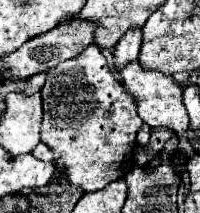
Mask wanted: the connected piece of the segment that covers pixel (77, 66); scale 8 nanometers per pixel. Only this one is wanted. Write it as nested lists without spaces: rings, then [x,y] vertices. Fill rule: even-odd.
[[[97,45],[85,47],[75,59],[67,59],[47,71],[41,97],[41,141],[53,151],[55,163],[71,185],[83,191],[99,191],[131,171],[135,135],[143,121],[137,115],[135,99],[113,77],[109,61]]]

